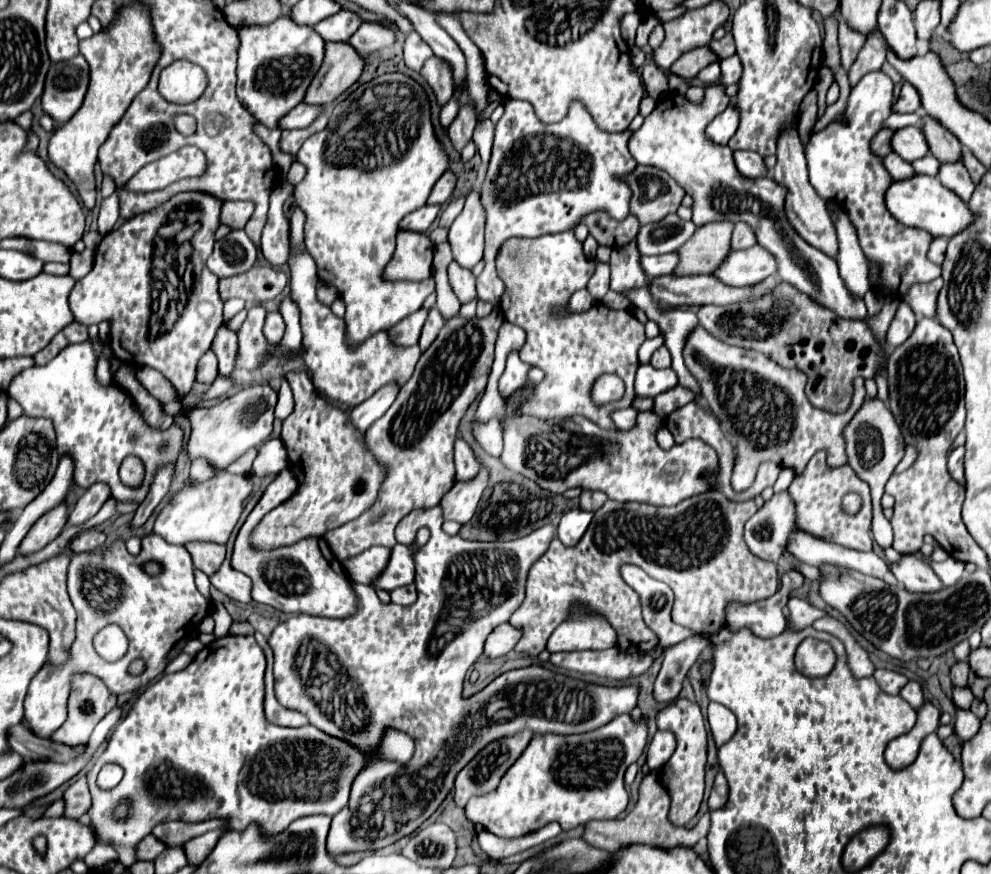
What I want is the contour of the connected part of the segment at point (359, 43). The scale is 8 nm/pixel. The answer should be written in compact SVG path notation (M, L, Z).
M366 22L348 38L348 44L360 56L368 56L368 54L372 54L380 48L394 44L394 28L382 26L382 24L376 24L376 22Z

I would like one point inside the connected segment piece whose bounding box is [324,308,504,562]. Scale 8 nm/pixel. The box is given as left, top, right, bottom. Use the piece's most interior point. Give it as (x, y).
(415, 439)

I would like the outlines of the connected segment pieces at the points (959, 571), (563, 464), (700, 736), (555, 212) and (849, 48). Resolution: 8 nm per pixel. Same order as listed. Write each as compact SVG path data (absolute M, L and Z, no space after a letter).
M948 558L946 562L930 562L930 566L944 586L956 584L956 580L960 580L960 576L964 574L964 562L958 562L954 558Z
M638 412L636 424L630 430L604 430L604 428L596 426L592 420L588 420L584 416L572 416L572 418L564 418L564 420L542 420L542 418L536 418L536 416L520 416L516 420L508 420L506 426L504 426L504 450L502 450L500 460L512 472L518 472L518 474L534 480L540 488L544 488L548 492L554 492L554 494L564 494L570 488L582 488L582 490L602 490L610 500L618 500L618 502L646 502L646 504L652 504L652 506L676 506L678 502L682 502L682 500L686 500L690 496L696 496L696 494L702 494L706 490L712 490L702 474L704 472L714 472L718 468L716 450L712 446L704 444L702 440L686 440L682 446L674 446L670 450L662 450L656 444L656 426L650 426L650 414L654 414L654 412Z
M674 700L664 710L660 710L658 730L672 730L676 734L678 746L664 770L659 773L660 782L668 788L672 806L668 818L676 826L686 826L698 812L700 802L704 798L704 774L706 774L706 754L708 754L708 736L702 720L702 712L696 702L690 700Z
M506 98L504 100L504 114L496 124L494 148L492 158L488 164L486 180L480 186L482 204L486 208L486 250L484 260L486 266L476 280L478 298L488 302L488 282L494 280L494 258L500 252L500 246L506 238L538 238L544 234L572 230L580 218L596 208L606 208L608 214L616 216L616 220L624 220L630 214L630 198L632 190L628 182L620 180L622 174L632 174L638 162L628 152L628 140L632 132L604 132L596 126L596 122L556 122L556 124L542 124L526 100Z
M840 18L840 28L838 28L838 40L840 40L840 54L842 54L842 66L848 70L862 48L862 42L866 40L864 34L854 30L844 18Z

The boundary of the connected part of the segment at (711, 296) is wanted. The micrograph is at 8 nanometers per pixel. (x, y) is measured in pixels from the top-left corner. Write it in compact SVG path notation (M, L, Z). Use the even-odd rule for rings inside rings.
M660 276L656 280L650 282L650 294L654 300L662 302L664 306L704 306L704 304L714 304L714 306L726 306L726 304L734 304L734 302L748 302L748 300L758 300L764 294L772 292L776 288L778 280L774 280L774 276L768 276L766 280L754 284L754 286L744 286L744 288L734 288L734 286L726 286L720 284L720 280L716 280L714 276Z

